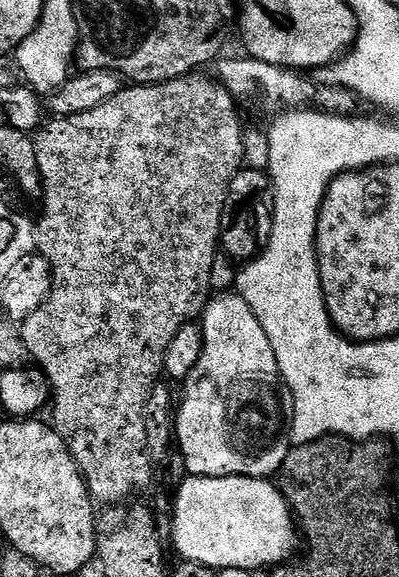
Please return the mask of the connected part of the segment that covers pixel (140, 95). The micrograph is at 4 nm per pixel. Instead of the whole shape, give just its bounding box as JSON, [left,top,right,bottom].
[19,72,245,503]

